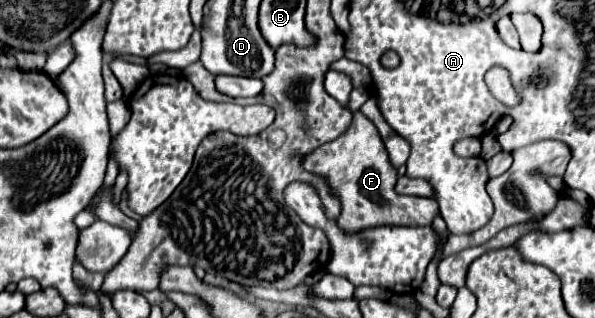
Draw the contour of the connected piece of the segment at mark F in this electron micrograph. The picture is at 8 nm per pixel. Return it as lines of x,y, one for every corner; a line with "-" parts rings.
360,110
354,112
354,124
350,126
350,130
346,130
346,134
302,156
302,166
314,174
322,174
328,178
330,186
342,200
342,214
338,218
338,224
346,232
382,224
430,226
440,212
434,198
396,194
394,182
398,170
390,164
388,152
376,126
366,116
362,116

